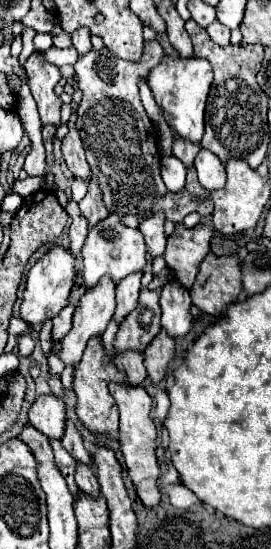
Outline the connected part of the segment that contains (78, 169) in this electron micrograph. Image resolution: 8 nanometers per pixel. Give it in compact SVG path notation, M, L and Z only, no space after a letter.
M71 102L71 118L69 118L69 124L67 124L69 126L69 132L63 138L63 142L61 142L61 152L63 152L65 164L73 172L73 176L89 180L93 174L91 174L91 168L89 168L87 160L85 160L85 148L81 144L81 138L79 138L77 128L75 128L77 108L79 108L79 104L77 102Z

